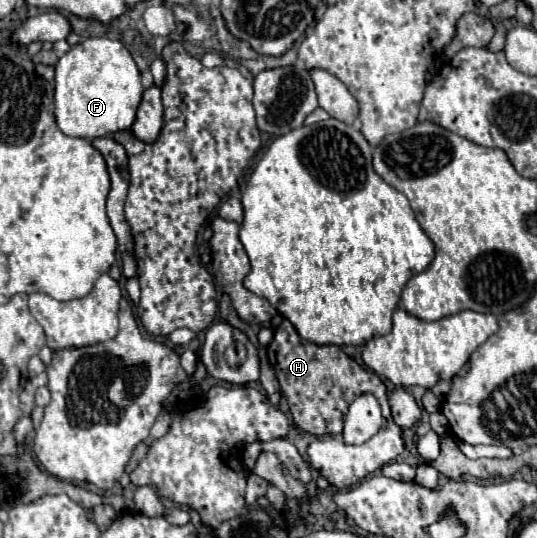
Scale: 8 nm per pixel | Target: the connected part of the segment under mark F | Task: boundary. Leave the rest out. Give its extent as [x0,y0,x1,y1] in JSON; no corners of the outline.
[55,37,143,140]

